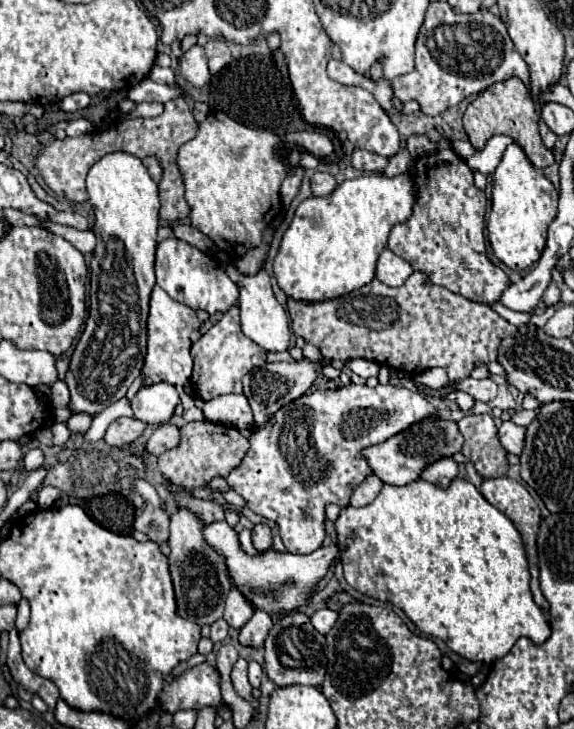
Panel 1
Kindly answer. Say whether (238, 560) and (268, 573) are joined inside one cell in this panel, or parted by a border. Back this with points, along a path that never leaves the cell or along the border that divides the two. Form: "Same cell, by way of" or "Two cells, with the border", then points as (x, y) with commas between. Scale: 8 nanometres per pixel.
Same cell, by way of (253, 568)

